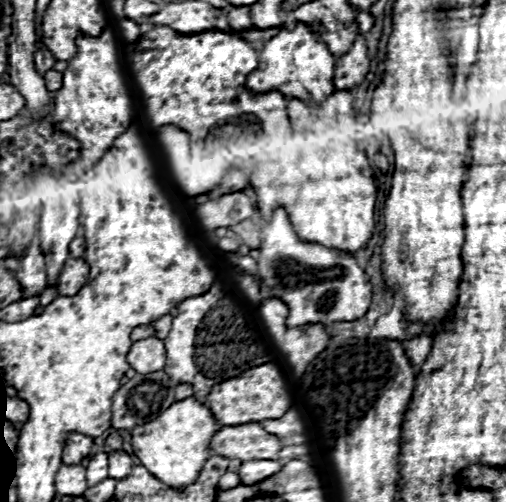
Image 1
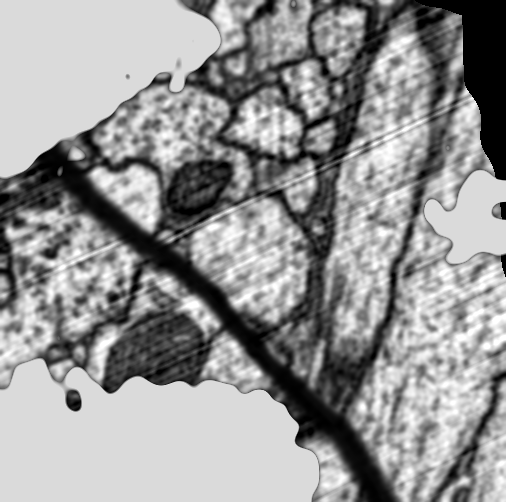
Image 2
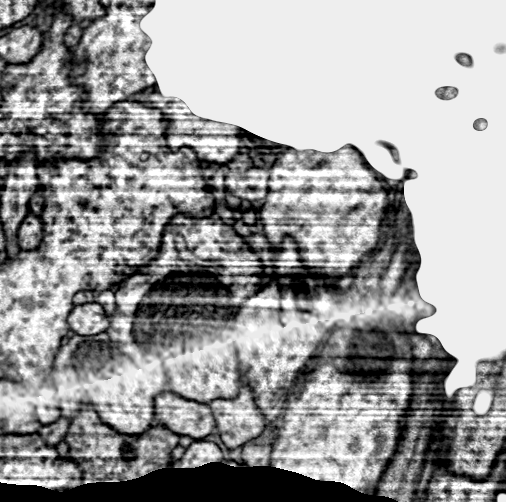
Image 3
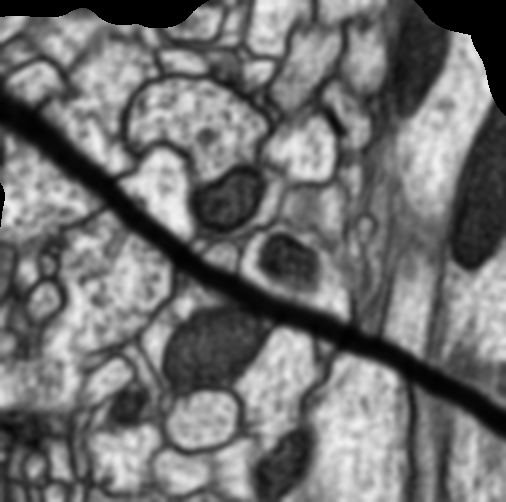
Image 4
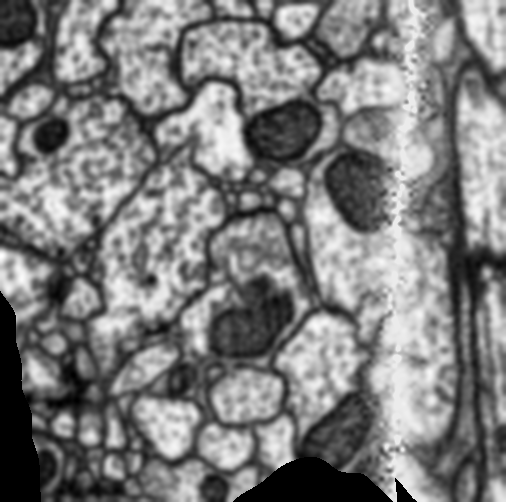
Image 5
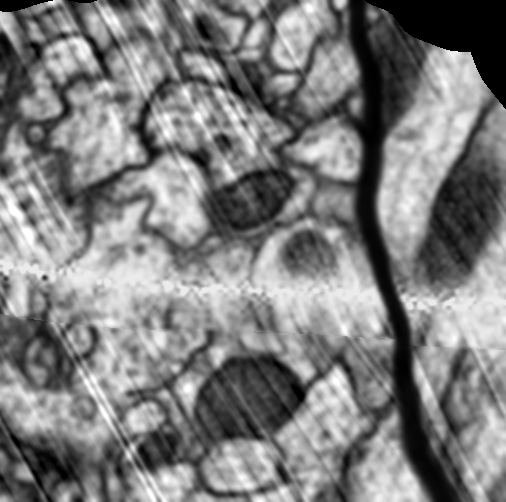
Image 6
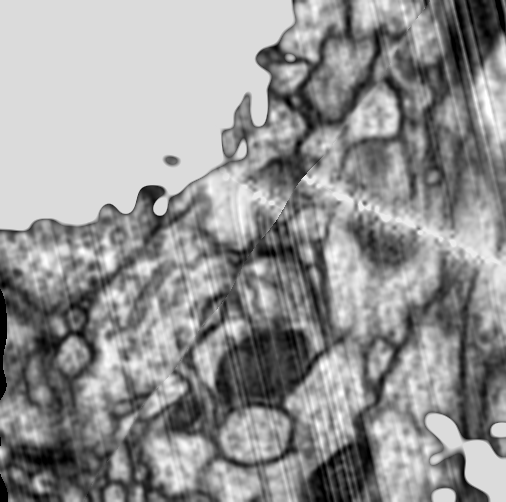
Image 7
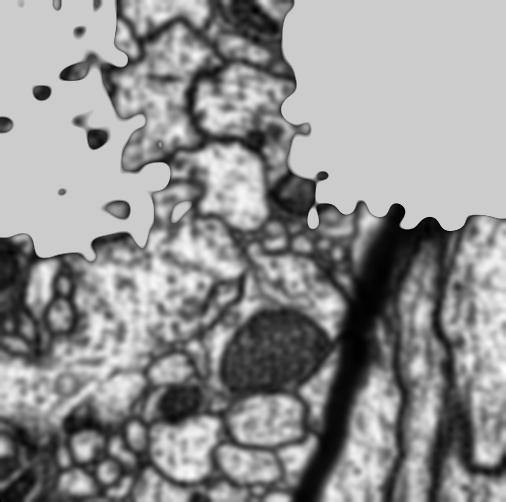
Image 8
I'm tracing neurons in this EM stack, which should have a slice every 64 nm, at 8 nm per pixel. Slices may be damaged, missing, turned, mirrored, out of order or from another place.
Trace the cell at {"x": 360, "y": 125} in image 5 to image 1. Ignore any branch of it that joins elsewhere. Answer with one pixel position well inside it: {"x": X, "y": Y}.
{"x": 334, "y": 122}

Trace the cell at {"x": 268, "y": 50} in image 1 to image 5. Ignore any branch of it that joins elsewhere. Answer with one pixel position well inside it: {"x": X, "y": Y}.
{"x": 372, "y": 81}

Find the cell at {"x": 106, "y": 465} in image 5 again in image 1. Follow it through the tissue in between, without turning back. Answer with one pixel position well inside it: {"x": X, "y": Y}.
{"x": 98, "y": 469}

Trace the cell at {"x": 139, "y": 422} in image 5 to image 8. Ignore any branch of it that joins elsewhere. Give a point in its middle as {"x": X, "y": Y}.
{"x": 183, "y": 451}

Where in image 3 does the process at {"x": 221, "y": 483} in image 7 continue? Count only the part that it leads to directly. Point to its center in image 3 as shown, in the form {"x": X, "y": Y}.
{"x": 191, "y": 419}

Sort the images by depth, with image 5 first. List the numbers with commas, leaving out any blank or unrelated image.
5, 7, 4, 6, 8, 3, 2, 1

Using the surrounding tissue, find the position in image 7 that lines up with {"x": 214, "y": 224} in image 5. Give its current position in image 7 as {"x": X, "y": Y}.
{"x": 210, "y": 291}

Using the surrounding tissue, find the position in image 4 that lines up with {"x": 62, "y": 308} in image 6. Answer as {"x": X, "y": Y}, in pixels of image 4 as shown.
{"x": 73, "y": 267}

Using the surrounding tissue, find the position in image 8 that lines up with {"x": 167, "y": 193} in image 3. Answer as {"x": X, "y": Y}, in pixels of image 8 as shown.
{"x": 208, "y": 267}

